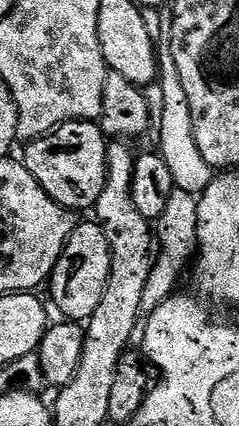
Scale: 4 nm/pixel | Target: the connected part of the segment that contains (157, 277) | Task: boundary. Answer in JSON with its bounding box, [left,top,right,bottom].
[129,189,199,349]

